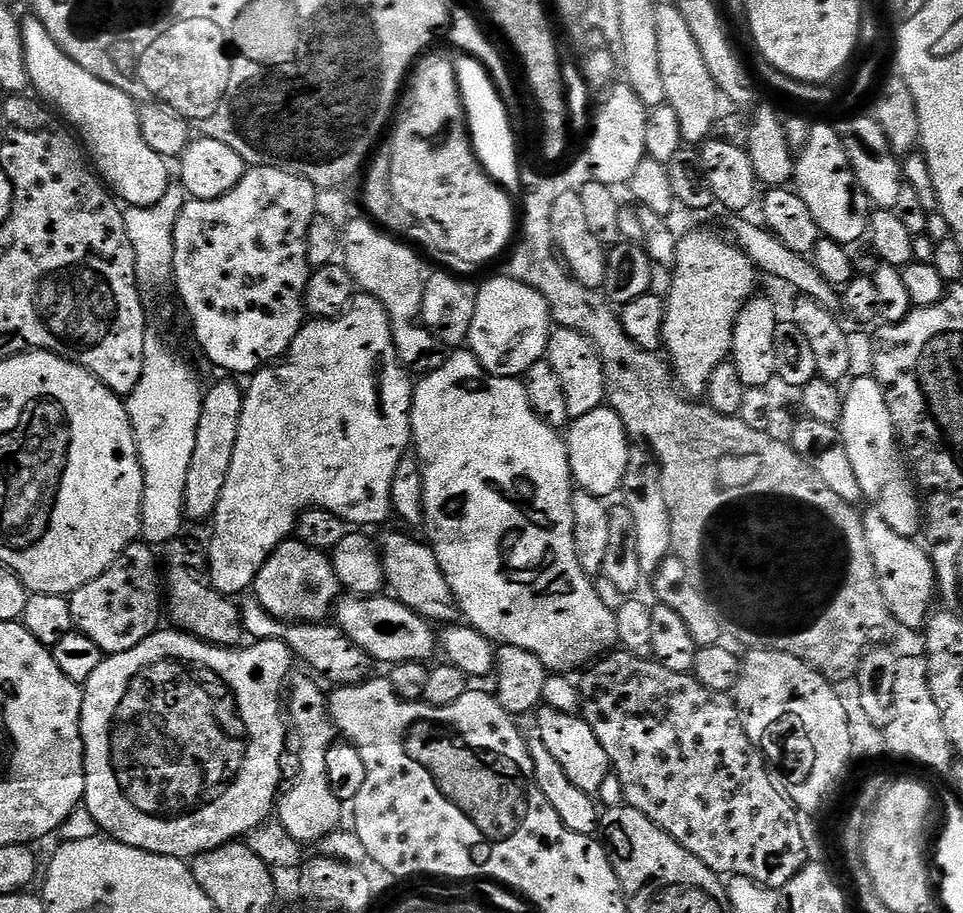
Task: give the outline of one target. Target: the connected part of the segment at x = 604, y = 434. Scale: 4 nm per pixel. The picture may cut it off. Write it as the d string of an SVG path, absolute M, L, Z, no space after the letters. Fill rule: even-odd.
M601 406L571 421L566 428L566 443L572 478L579 491L609 498L623 489L628 459L632 457L633 449L628 448L628 430L613 408Z

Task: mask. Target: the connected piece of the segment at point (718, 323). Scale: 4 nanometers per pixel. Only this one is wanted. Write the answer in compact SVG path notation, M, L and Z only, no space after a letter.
M688 232L677 239L676 267L671 269L670 276L672 285L669 286L668 292L666 291L663 347L666 352L668 348L667 359L670 361L675 383L689 397L700 398L708 391L710 374L714 374L718 365L729 359L736 319L757 291L755 288L758 269L752 259L740 249L739 244L731 239L723 240L716 232Z

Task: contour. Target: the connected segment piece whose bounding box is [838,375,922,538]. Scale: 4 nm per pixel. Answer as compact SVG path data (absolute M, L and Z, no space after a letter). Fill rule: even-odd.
M875 375L857 376L848 386L844 392L844 413L838 427L846 454L850 454L850 466L854 466L854 474L858 474L860 492L868 495L872 503L869 505L882 514L886 522L890 522L890 530L898 530L898 534L903 536L919 537L919 532L920 535L922 532L922 500L906 467L882 386Z

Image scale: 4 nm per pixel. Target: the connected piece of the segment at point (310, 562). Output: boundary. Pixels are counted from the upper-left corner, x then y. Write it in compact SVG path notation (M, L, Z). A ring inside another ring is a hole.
M295 538L285 540L270 554L254 585L254 599L270 615L289 623L325 621L341 595L339 592L342 592L342 585L331 559Z

